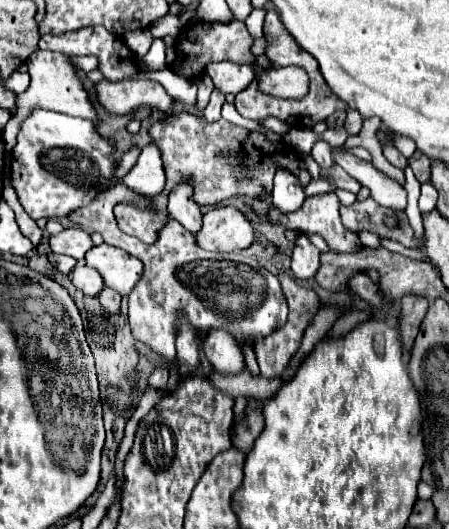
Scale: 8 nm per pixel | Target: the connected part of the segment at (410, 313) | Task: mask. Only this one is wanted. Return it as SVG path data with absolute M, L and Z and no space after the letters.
M403 296L401 298L401 324L399 324L399 332L401 332L401 340L405 348L413 346L413 340L419 332L419 326L425 318L427 312L427 298L423 296Z

